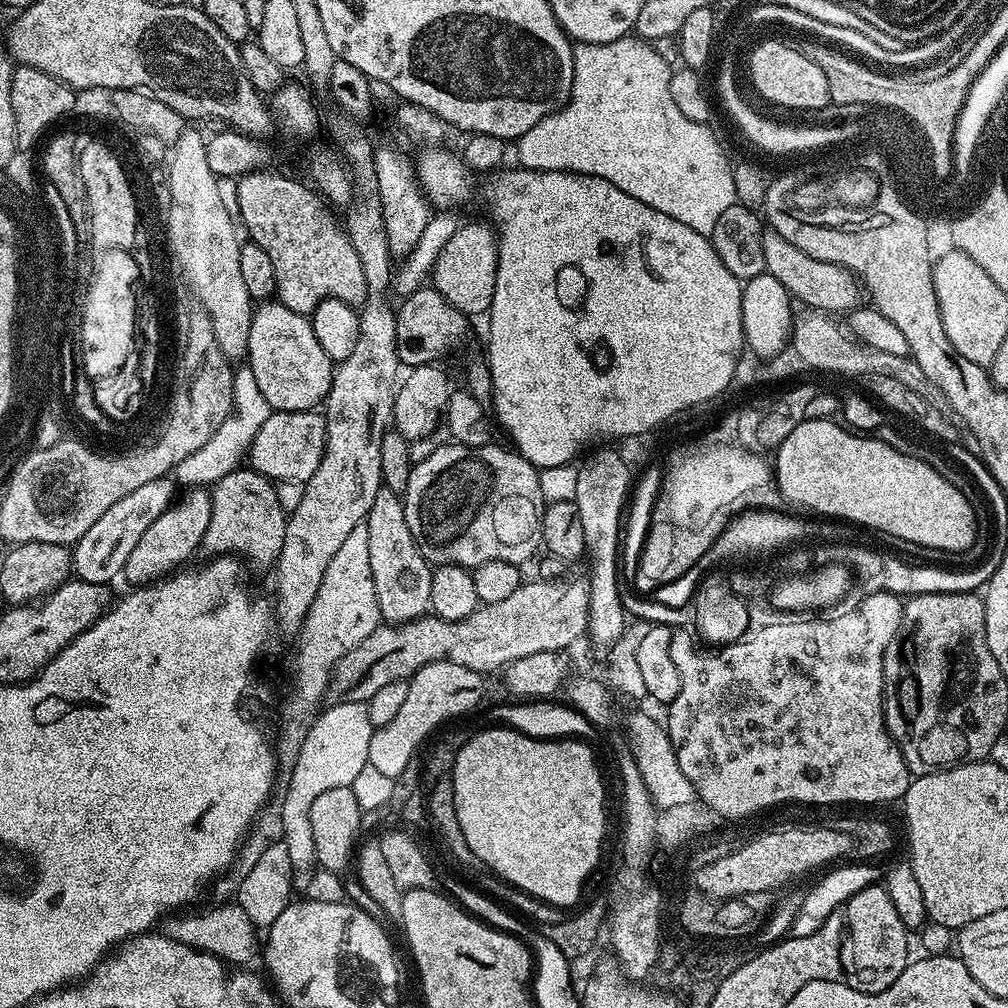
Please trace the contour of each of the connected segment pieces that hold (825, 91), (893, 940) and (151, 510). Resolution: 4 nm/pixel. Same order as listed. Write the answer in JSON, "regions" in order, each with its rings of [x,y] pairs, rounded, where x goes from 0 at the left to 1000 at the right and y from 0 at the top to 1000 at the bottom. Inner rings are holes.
{"regions":[[[[772,44],[752,46],[740,63],[740,68],[746,74],[746,83],[766,103],[774,107],[795,107],[806,111],[809,107],[822,105],[824,100],[823,86],[819,73],[813,65],[796,55],[793,47],[774,47]]],[[[873,877],[851,884],[839,895],[837,906],[839,926],[833,939],[837,974],[852,985],[874,985],[891,972],[903,955],[901,922],[891,910],[880,881]]],[[[167,474],[145,478],[145,482],[137,482],[133,490],[125,490],[121,498],[113,498],[113,502],[109,502],[109,506],[105,506],[105,510],[101,510],[101,514],[97,514],[97,518],[93,518],[93,522],[89,522],[89,526],[85,526],[70,545],[71,567],[78,574],[94,579],[107,579],[114,571],[118,572],[137,534],[141,534],[149,518],[153,518],[153,514],[172,499],[171,482],[172,477]]]]}

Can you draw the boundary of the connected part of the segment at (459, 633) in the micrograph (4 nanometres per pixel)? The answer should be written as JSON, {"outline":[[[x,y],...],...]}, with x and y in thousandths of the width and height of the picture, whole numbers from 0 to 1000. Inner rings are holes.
{"outline":[[[534,573],[527,577],[517,578],[510,589],[505,589],[498,597],[489,599],[477,599],[461,615],[438,615],[432,609],[422,609],[415,615],[408,615],[401,620],[378,621],[367,629],[367,633],[361,635],[367,647],[375,645],[375,651],[395,645],[395,643],[407,643],[409,647],[409,663],[416,661],[417,657],[430,659],[436,655],[445,655],[454,661],[462,661],[466,665],[477,669],[485,669],[493,663],[499,665],[510,658],[514,653],[522,653],[522,649],[538,649],[539,647],[552,647],[550,639],[550,587],[534,587]]]}

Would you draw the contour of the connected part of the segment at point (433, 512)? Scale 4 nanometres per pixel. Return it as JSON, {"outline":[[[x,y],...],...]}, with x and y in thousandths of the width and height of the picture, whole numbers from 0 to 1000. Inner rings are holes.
{"outline":[[[445,438],[434,443],[422,457],[410,460],[407,478],[399,489],[403,522],[407,522],[407,530],[411,530],[411,538],[426,561],[453,560],[456,563],[467,565],[482,558],[506,558],[507,560],[519,561],[520,556],[526,555],[528,551],[530,551],[529,553],[533,551],[532,543],[535,545],[538,540],[536,527],[538,526],[538,514],[540,513],[540,501],[542,499],[538,482],[535,480],[536,469],[515,448],[511,446],[503,448],[502,445],[495,444],[492,440],[492,438],[487,438],[477,444],[467,444],[456,439]]]}

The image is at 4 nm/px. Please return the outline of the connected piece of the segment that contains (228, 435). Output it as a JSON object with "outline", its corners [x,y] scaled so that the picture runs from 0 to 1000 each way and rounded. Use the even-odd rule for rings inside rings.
{"outline":[[[240,361],[239,364],[237,362],[231,368],[230,378],[232,379],[231,409],[201,442],[192,449],[187,450],[173,465],[174,477],[183,480],[182,483],[209,482],[237,463],[250,442],[252,431],[259,426],[261,419],[270,408],[264,395],[260,394],[259,388],[255,385],[250,365],[244,361]]]}

